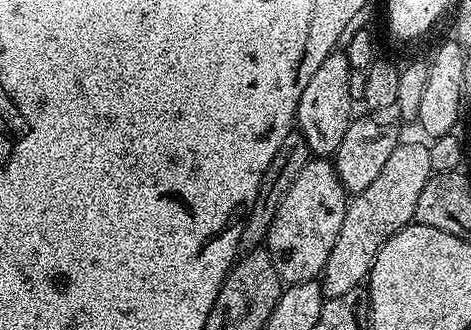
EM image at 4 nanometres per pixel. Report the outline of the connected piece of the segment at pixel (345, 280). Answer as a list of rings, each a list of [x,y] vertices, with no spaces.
[[[426,143],[395,144],[393,154],[389,154],[381,174],[377,174],[377,178],[373,178],[372,184],[365,186],[365,190],[350,197],[345,222],[341,222],[341,234],[337,234],[337,242],[333,242],[333,250],[329,250],[329,258],[321,273],[324,297],[356,291],[359,283],[362,280],[364,283],[370,277],[371,267],[381,246],[385,246],[389,237],[400,232],[406,224],[414,221],[417,198],[421,198],[421,190],[425,190],[425,182],[429,182],[431,175]]]

